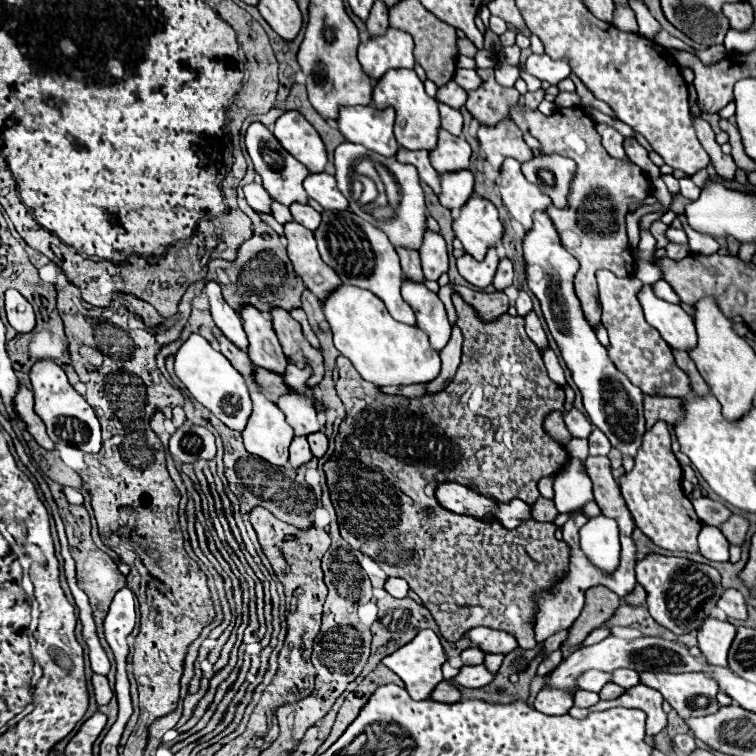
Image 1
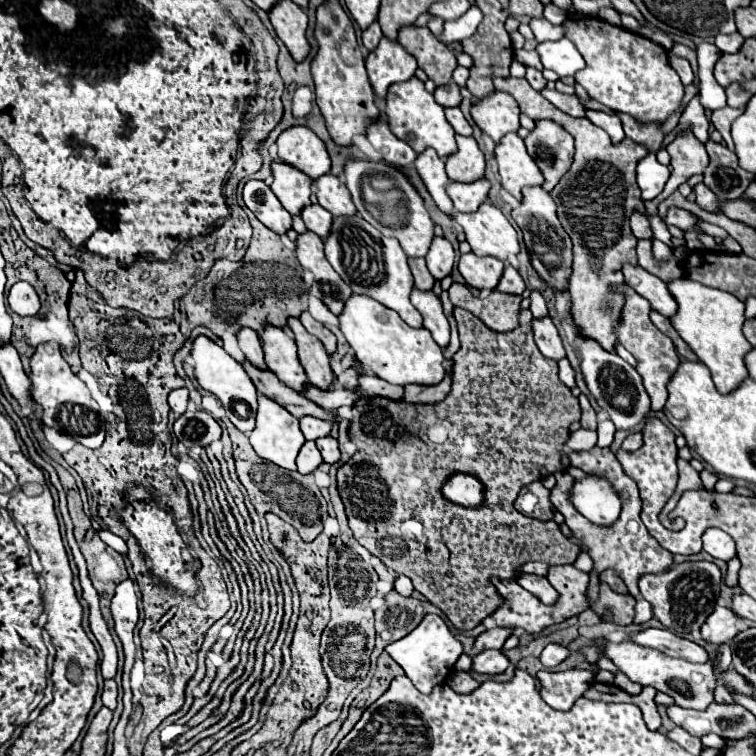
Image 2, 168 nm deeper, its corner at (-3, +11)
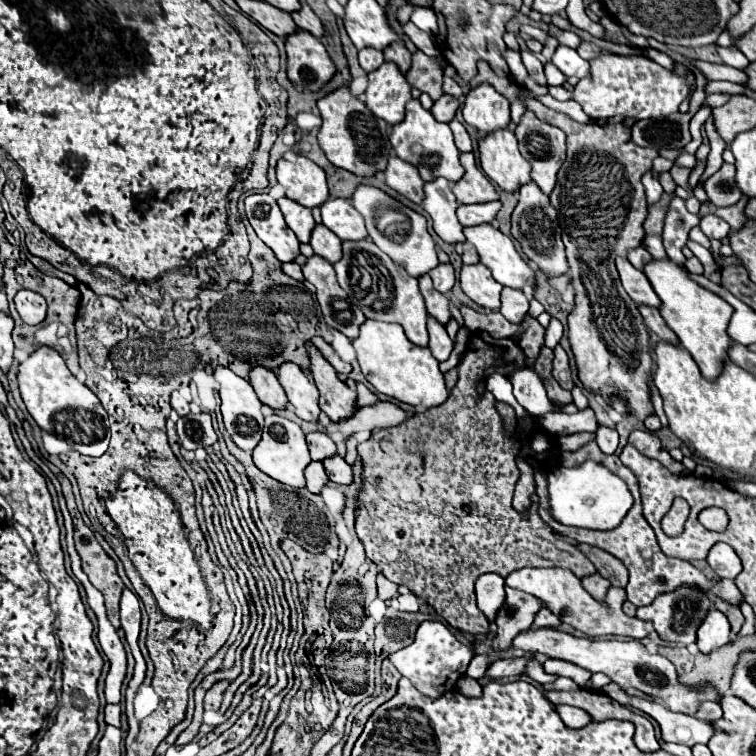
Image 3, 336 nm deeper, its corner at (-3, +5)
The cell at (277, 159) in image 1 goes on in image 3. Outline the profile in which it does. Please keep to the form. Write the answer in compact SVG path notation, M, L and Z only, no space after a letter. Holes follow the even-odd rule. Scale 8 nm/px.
M281 197L277 203L279 203L279 207L281 207L283 215L285 215L285 221L287 221L289 229L297 235L297 239L301 243L309 243L311 231L315 227L311 211L307 211L305 207L299 207L297 203L291 203L287 197Z

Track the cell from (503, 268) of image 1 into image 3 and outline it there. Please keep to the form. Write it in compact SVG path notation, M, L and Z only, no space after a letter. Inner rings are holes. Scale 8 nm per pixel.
M505 287L501 291L501 309L503 317L511 323L523 323L527 311L529 311L529 299L523 295L523 291L515 291L511 287Z

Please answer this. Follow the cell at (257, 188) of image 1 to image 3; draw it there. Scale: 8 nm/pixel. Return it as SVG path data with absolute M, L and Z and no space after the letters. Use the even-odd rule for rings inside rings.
M255 193L245 199L245 209L257 237L275 253L275 257L281 263L295 261L301 243L295 239L295 235L291 235L277 201L267 193Z

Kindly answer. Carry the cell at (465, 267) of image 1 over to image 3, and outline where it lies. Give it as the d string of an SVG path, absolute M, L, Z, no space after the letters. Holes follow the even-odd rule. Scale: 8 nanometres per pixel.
M483 263L463 265L461 289L471 301L475 301L477 305L481 305L489 311L497 311L501 307L499 295L501 295L503 287L499 283L495 283L495 279L491 277L491 271Z

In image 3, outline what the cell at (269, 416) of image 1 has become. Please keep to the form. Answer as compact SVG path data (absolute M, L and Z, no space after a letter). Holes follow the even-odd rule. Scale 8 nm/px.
M267 415L265 417L265 429L263 429L263 437L259 441L259 445L253 449L253 461L257 465L257 469L261 469L265 475L269 475L271 479L283 483L283 485L289 485L289 487L295 487L295 489L301 489L305 487L305 475L303 471L307 469L307 465L311 463L311 457L309 457L309 449L307 449L307 441L305 441L305 433L301 431L299 425L295 425L293 421L289 419L283 419L279 415ZM271 425L283 425L285 427L285 435L283 439L277 439L275 435L271 435L269 427Z

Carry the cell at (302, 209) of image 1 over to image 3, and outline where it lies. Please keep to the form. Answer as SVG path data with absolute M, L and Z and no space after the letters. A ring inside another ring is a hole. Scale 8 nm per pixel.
M317 225L313 235L311 235L311 247L315 251L315 255L327 259L329 263L337 263L343 257L341 251L341 239L337 235L331 235L331 231L327 231L327 227Z

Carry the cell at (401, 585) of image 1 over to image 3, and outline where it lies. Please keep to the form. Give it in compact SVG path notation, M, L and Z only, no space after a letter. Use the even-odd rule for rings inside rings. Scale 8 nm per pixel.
M405 593L405 595L399 595L399 611L419 611L419 599L413 595L413 593Z

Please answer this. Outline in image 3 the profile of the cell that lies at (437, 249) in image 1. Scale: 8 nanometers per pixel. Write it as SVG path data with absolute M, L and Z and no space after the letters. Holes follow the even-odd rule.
M437 265L433 271L429 271L429 275L433 279L433 287L443 295L449 293L455 285L455 273L451 265Z

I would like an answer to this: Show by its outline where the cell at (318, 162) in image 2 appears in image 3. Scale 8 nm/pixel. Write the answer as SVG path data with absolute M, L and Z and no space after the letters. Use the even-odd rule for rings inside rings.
M297 155L295 163L281 159L277 163L277 181L285 187L285 195L307 207L321 207L329 199L327 179L321 167L307 161L303 155Z

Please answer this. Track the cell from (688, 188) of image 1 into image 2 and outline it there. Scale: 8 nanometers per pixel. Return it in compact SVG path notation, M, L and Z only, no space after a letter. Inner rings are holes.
M697 183L697 185L693 187L693 193L695 193L697 205L699 205L701 209L713 211L713 213L719 211L719 209L717 209L717 197L715 197L715 193L713 193L705 183Z

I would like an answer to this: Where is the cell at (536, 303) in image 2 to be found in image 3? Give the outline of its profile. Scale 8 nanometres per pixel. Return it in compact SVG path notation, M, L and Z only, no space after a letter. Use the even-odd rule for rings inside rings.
M551 319L551 325L545 331L545 345L549 349L555 349L559 345L561 337L563 337L563 325L557 319Z

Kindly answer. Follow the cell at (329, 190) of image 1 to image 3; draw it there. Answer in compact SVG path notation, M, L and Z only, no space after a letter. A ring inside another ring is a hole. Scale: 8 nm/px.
M329 199L329 203L321 207L321 217L323 217L323 225L327 229L331 229L341 241L361 241L361 239L367 239L367 229L363 225L363 217L355 211L355 207L351 205L349 199Z

